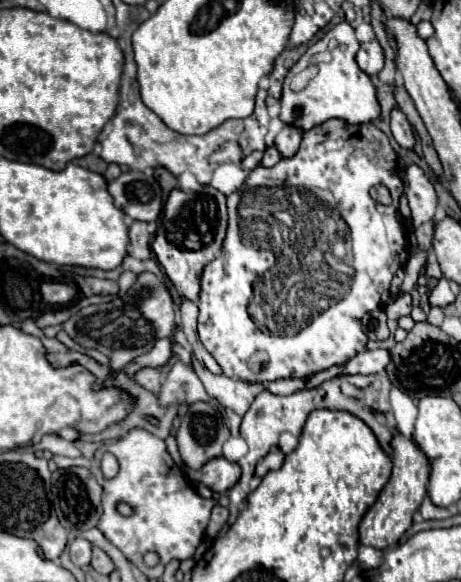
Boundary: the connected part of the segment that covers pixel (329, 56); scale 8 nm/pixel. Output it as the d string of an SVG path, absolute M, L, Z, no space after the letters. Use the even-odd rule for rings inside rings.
M344 21L338 23L332 31L328 31L318 43L314 43L300 61L288 71L284 79L284 89L280 97L280 119L288 125L300 127L302 131L312 129L318 123L324 123L328 119L344 119L348 123L368 123L380 115L380 105L376 101L376 89L370 81L370 77L356 65L354 55L360 49L354 29ZM308 67L318 67L318 73L308 79L308 83L294 91L292 79L296 73L306 71Z

